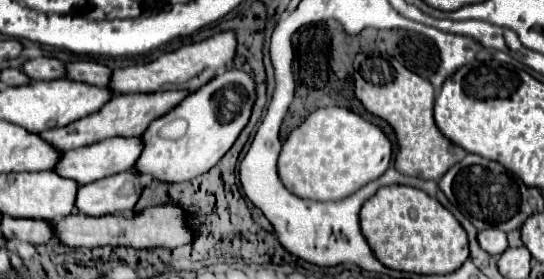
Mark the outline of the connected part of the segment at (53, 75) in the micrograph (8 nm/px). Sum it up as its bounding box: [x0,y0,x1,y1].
[22,57,66,79]

